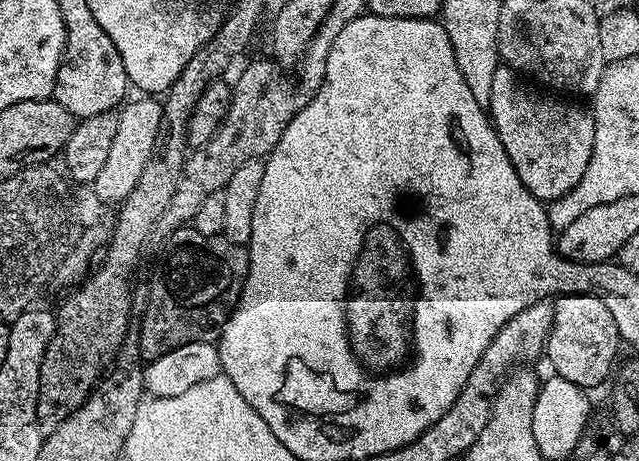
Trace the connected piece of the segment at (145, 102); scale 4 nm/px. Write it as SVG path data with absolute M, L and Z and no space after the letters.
M157 97L137 98L141 99L135 100L134 103L126 102L120 108L121 116L118 114L115 119L117 128L115 138L111 140L111 149L107 153L107 161L103 164L99 177L91 185L91 191L94 191L105 203L120 204L129 196L131 189L135 189L147 165L147 157L151 157L151 149L159 133L162 100Z

